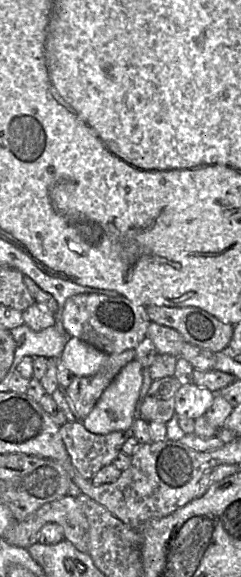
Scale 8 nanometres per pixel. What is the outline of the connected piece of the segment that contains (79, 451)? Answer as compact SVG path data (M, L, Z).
M81 421L64 423L59 433L72 465L87 480L91 480L102 467L111 464L125 441L132 436L130 431L91 433Z

